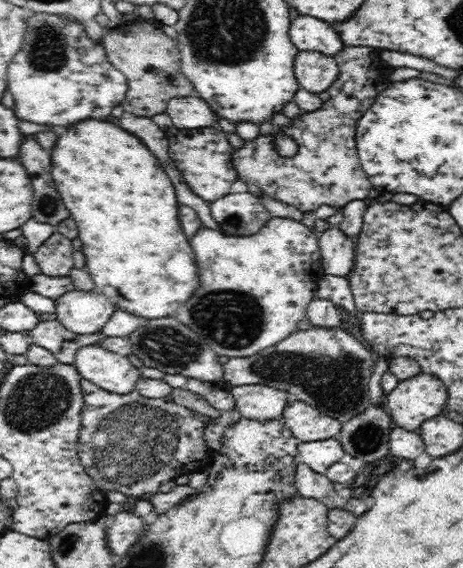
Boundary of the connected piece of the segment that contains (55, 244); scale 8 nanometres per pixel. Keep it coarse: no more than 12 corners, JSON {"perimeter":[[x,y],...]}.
{"perimeter":[[55,231],[34,255],[43,274],[69,275],[73,243]]}

